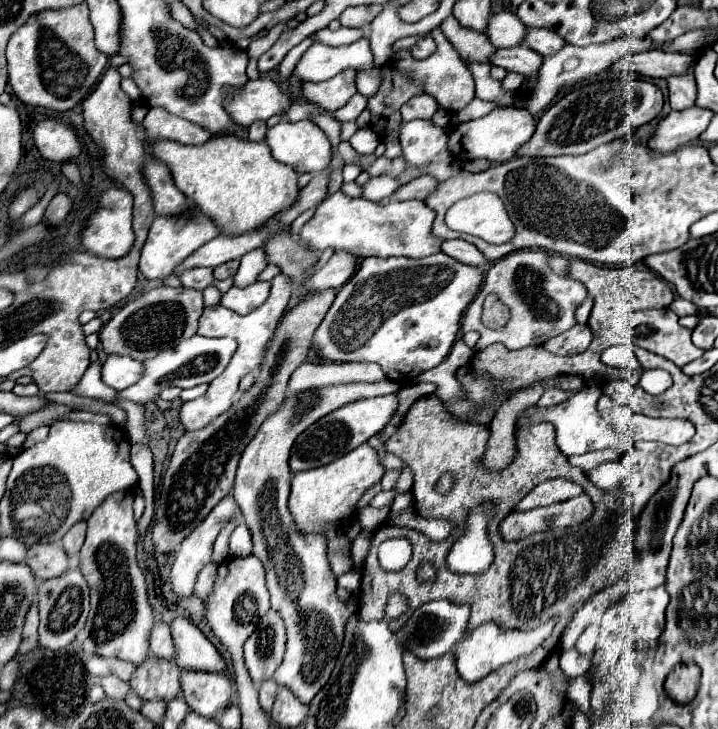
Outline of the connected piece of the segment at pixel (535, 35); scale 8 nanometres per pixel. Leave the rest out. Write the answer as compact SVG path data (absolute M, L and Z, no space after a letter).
M528 28L526 36L524 36L524 44L542 56L548 56L552 52L558 52L566 42L560 36L556 36L556 32L552 32L552 30Z

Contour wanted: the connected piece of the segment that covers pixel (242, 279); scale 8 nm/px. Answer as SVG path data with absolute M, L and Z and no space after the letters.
M256 248L256 250L244 254L242 260L240 260L240 268L238 268L236 276L234 276L234 286L244 288L244 286L256 282L258 274L260 274L266 266L268 266L268 258L266 258L264 248Z

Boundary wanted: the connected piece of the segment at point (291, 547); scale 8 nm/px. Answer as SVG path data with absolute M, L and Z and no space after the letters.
M380 380L326 386L288 396L282 406L264 420L252 442L242 452L236 470L232 496L250 528L254 540L252 554L266 568L272 610L280 612L286 624L288 642L284 660L276 670L276 684L292 690L294 696L304 704L310 704L320 688L328 682L344 638L344 620L348 620L348 616L352 616L356 610L340 610L340 600L334 594L336 578L330 572L325 536L300 532L286 508L284 494L288 494L290 448L302 430L326 416L330 410L364 398L394 394L398 390L400 385L396 382Z

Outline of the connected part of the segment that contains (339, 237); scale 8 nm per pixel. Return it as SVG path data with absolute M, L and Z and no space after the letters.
M342 192L326 198L314 212L314 216L302 226L300 240L316 252L324 252L332 248L334 252L350 252L356 258L366 256L408 256L408 258L424 258L428 254L440 252L442 240L430 236L430 226L434 220L434 212L420 200L406 202L388 202L386 206L368 202L362 198L348 198Z

